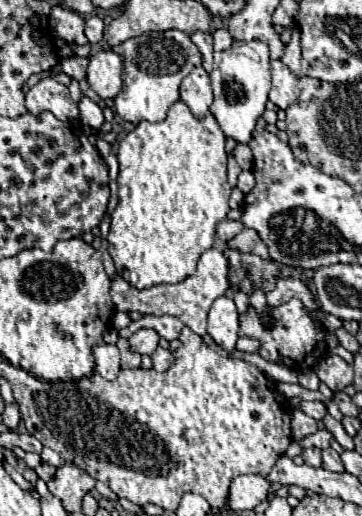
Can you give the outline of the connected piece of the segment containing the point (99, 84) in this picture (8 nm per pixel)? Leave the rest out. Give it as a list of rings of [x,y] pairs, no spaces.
[[[100,50],[90,58],[88,84],[102,100],[114,100],[124,86],[122,56],[112,50]]]

